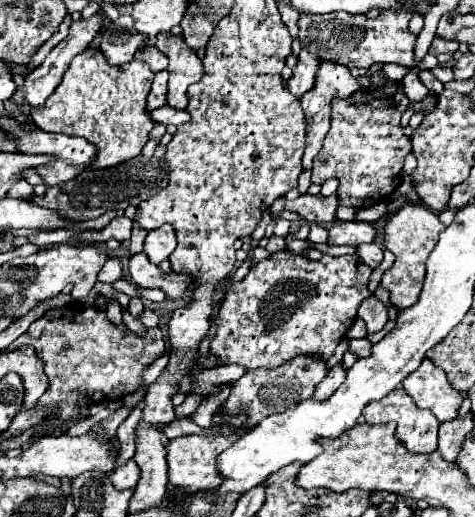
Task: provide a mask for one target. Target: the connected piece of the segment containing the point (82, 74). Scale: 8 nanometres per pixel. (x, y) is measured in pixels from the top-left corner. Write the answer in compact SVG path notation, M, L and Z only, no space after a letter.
M84 50L72 60L60 86L46 100L44 108L30 112L32 122L45 132L82 136L94 144L98 152L88 170L118 166L142 154L148 134L154 128L146 110L152 80L154 72L144 62L132 60L122 66L110 66L106 64L102 52Z

